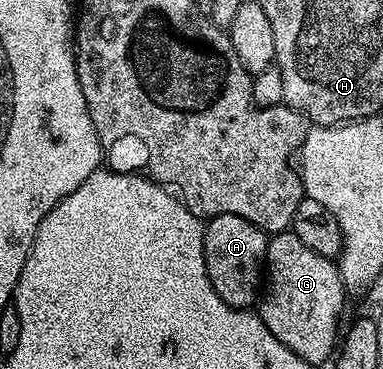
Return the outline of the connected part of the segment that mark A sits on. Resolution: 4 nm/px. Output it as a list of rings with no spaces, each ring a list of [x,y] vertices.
[[[222,214],[206,223],[203,231],[205,268],[217,296],[221,296],[225,304],[238,310],[256,305],[261,294],[261,283],[265,278],[267,240],[268,235],[241,216]]]

